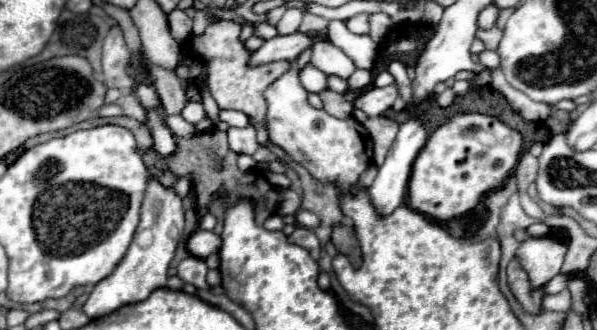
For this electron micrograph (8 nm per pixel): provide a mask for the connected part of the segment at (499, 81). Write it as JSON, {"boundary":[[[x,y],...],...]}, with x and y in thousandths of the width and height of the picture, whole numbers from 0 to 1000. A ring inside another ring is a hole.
{"boundary":[[[824,230],[824,267],[834,273],[834,279],[841,279],[841,285],[848,291],[848,303],[854,309],[854,321],[858,321],[878,364],[891,364],[891,370],[905,364],[905,370],[911,370],[911,364],[921,352],[921,333],[925,333],[921,315],[908,315],[908,309],[888,303],[881,285],[861,273],[861,267],[848,248],[844,230]]]}

